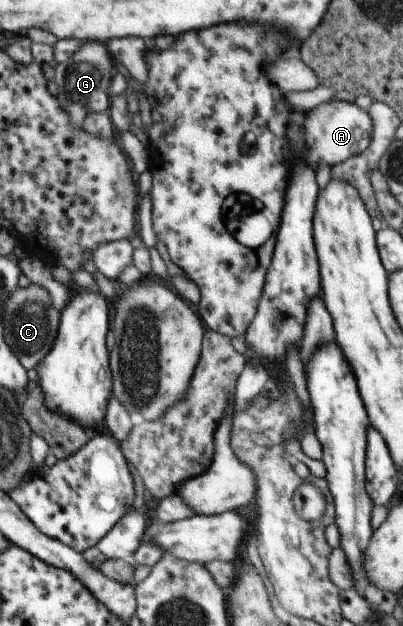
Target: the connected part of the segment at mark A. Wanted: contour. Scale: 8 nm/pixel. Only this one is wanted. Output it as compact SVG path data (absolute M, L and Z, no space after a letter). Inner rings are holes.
M332 99L330 102L315 106L305 115L306 146L304 146L304 150L308 150L308 152L304 152L304 156L308 160L303 161L308 162L312 166L312 170L316 170L322 162L326 166L342 164L349 158L368 150L368 146L372 142L374 122L372 122L370 114L361 110L356 103Z

